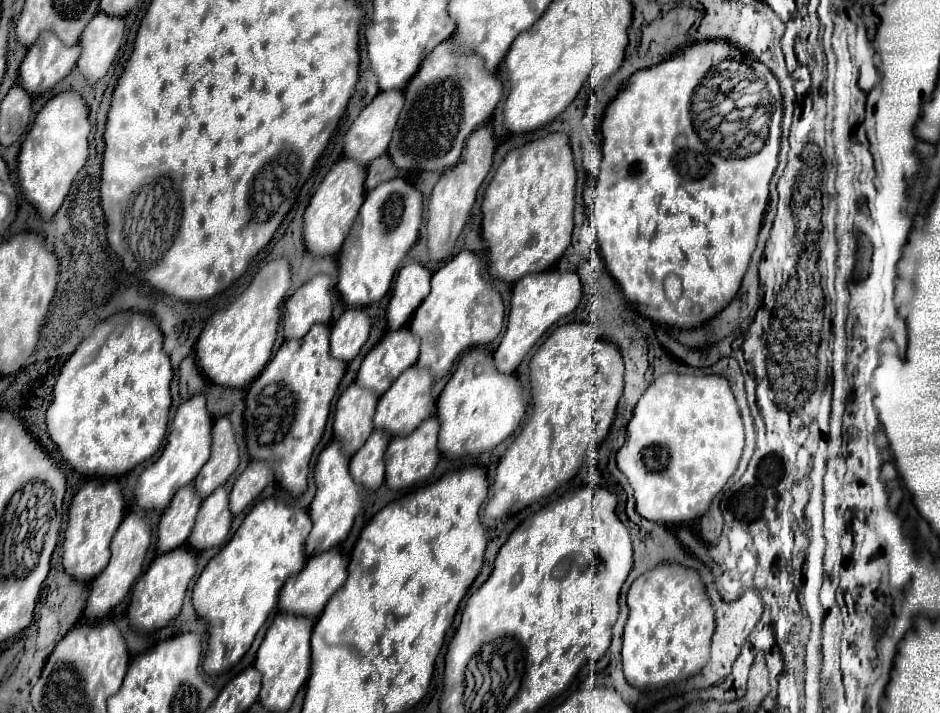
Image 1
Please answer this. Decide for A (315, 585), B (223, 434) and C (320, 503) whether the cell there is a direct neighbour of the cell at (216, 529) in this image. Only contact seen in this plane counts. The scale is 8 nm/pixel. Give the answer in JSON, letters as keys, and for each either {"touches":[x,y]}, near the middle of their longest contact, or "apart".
{"A":"apart","B":{"touches":[215,489]},"C":"apart"}

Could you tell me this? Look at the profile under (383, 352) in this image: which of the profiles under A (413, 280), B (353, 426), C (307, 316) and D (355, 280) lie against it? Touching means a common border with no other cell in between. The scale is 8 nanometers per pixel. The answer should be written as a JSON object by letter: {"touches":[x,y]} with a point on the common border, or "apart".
{"A":{"touches":[399,328]},"B":{"touches":[367,388]},"C":"apart","D":"apart"}

